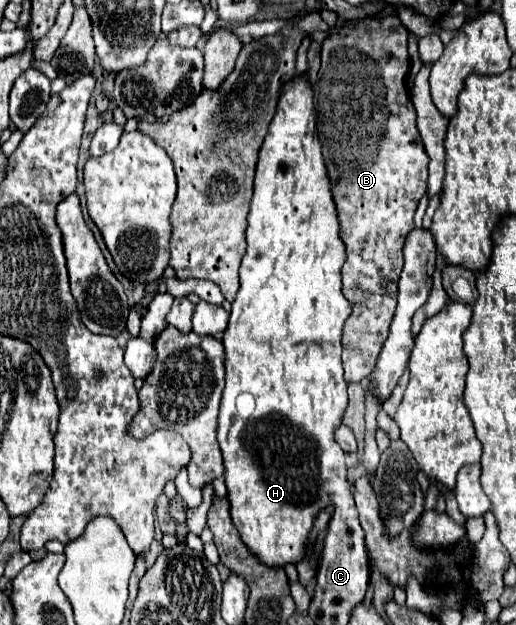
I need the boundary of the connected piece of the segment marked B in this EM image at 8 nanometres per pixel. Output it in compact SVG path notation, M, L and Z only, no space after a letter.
M384 18L380 20L360 20L358 24L336 24L334 28L328 28L332 32L330 38L324 40L322 44L322 66L318 72L318 78L314 82L314 104L316 104L316 112L318 112L318 136L320 136L320 144L322 144L322 156L326 162L326 170L328 170L328 178L332 184L332 194L334 194L334 202L336 202L336 210L338 210L338 220L340 220L340 238L346 246L346 262L342 266L342 292L346 296L346 300L352 304L352 314L344 324L344 334L342 334L342 356L344 356L344 370L346 370L346 380L348 382L360 382L364 378L370 376L370 372L376 366L378 354L382 350L384 338L388 336L388 328L390 322L394 318L394 310L396 310L396 296L398 296L398 276L402 270L402 246L404 246L404 238L410 234L412 230L412 216L418 208L420 198L426 194L428 190L428 154L424 150L420 132L416 128L416 110L414 104L410 100L410 92L406 86L406 74L408 74L408 30L402 26L400 20L396 18Z

